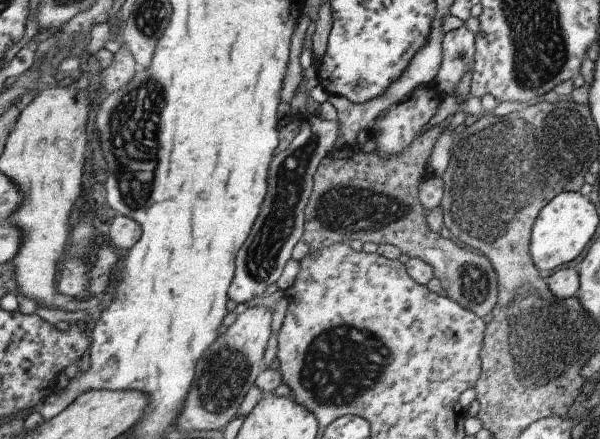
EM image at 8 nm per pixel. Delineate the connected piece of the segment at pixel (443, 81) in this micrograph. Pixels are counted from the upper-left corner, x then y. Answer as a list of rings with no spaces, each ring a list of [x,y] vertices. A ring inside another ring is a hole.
[[[464,25],[444,33],[441,38],[440,66],[431,82],[435,89],[450,95],[464,72],[473,66],[474,53],[474,34]]]

